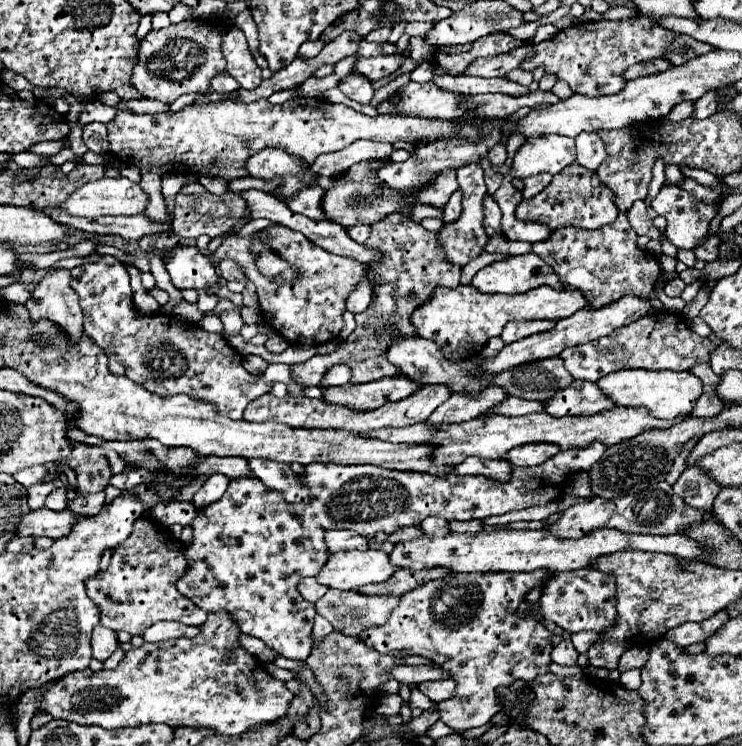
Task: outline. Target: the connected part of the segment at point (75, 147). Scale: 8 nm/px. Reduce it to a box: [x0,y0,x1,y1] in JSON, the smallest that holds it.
[68,123,88,165]

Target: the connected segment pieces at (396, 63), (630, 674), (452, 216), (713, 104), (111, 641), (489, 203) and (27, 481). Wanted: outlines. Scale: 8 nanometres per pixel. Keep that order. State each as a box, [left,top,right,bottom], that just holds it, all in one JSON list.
[[354,55,404,81],[620,669,640,689],[444,191,462,221],[694,91,718,119],[92,623,118,661],[483,195,502,237],[12,467,46,487]]

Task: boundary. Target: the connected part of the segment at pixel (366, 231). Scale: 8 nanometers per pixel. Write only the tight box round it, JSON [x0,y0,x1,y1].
[348,225,370,243]

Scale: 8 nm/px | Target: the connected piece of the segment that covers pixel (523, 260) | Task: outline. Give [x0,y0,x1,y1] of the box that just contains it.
[472,253,564,295]

